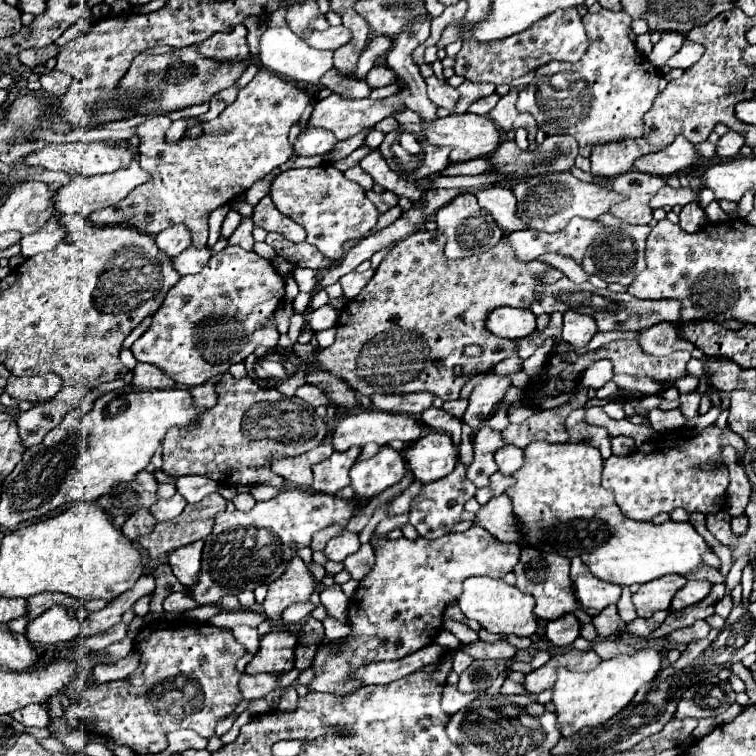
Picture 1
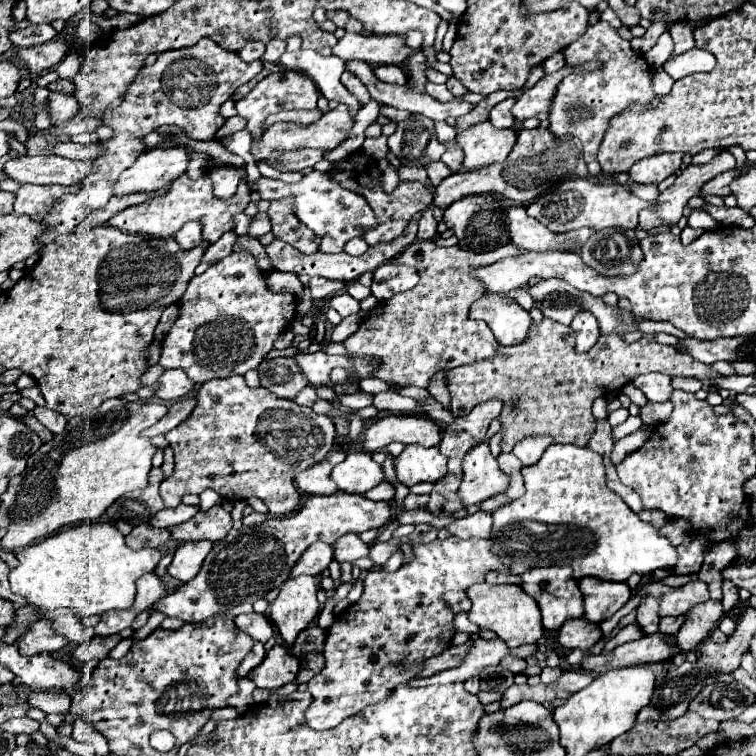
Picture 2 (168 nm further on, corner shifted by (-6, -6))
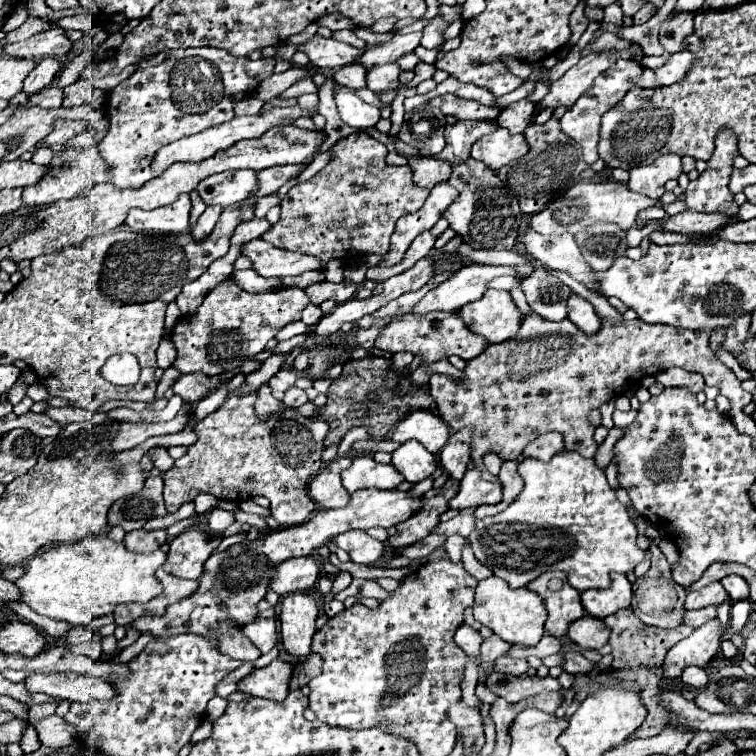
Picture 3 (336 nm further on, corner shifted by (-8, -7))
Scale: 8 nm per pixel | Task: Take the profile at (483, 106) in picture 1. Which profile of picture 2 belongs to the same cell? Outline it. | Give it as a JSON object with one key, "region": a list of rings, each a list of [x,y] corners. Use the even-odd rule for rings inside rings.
{"region":[[[507,98],[503,102],[499,102],[497,106],[493,106],[493,110],[489,112],[489,122],[495,128],[511,128],[515,124],[515,120],[511,118],[511,106],[515,104],[515,98]]]}

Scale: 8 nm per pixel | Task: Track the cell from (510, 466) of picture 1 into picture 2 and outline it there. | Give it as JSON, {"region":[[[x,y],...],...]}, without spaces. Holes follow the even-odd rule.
{"region":[[[549,436],[523,438],[523,440],[513,448],[513,454],[521,460],[523,466],[531,466],[531,464],[539,462],[539,458],[543,456],[543,452],[547,450],[549,444],[553,444],[553,440],[551,440]]]}

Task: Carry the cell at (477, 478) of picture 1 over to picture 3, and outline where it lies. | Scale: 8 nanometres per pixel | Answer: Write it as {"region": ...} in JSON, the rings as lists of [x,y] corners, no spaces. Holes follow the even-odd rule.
{"region":[[[469,467],[469,471],[461,479],[461,491],[457,497],[453,497],[447,505],[449,509],[465,511],[465,509],[475,509],[479,505],[495,505],[501,501],[501,485],[483,481],[481,473],[475,467]]]}

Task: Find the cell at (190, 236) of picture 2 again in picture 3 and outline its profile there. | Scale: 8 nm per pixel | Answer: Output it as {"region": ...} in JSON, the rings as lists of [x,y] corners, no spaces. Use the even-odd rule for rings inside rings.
{"region":[[[211,205],[211,207],[207,207],[205,211],[203,211],[203,215],[199,217],[199,221],[197,221],[197,225],[191,229],[191,235],[195,237],[195,239],[205,239],[211,231],[213,231],[213,227],[215,227],[215,223],[219,221],[219,215],[221,215],[221,207],[217,207],[217,205]]]}

